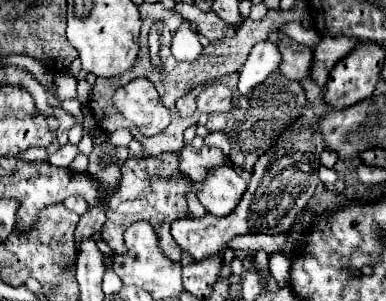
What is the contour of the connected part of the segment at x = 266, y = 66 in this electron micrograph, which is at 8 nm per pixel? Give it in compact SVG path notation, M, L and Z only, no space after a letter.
M270 40L258 42L240 70L240 82L238 82L240 94L248 94L254 86L262 84L274 70L278 70L280 62L282 54L274 42Z

